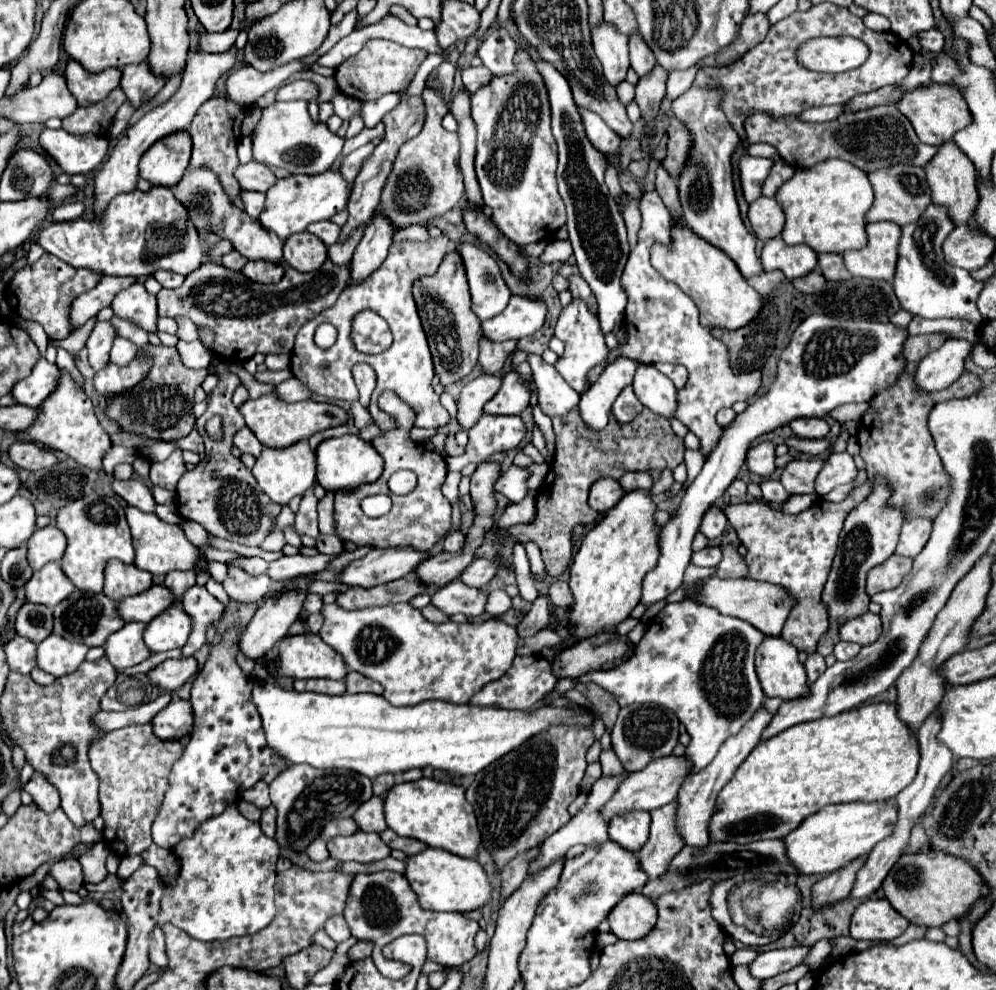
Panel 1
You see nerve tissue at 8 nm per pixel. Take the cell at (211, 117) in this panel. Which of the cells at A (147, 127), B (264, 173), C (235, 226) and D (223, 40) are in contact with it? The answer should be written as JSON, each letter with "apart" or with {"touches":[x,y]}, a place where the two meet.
{"A":{"touches":[197,110]},"B":{"touches":[237,178]},"C":{"touches":[217,177]},"D":"apart"}

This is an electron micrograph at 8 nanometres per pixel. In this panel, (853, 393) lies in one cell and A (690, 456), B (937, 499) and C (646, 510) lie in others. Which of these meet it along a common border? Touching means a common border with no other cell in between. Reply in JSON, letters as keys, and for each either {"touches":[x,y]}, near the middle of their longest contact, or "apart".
{"A":{"touches":[697,474]},"B":{"touches":[898,377]},"C":{"touches":[653,566]}}

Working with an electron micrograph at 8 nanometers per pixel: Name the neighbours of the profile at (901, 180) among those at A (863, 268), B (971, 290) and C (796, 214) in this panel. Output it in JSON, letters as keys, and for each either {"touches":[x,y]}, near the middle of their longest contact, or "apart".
{"A":{"touches":[886,220]},"B":{"touches":[919,216]},"C":{"touches":[873,198]}}

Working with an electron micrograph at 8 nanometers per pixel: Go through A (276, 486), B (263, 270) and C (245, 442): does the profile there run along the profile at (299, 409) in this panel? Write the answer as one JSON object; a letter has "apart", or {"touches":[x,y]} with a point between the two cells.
{"A":{"touches":[287,446]},"B":"apart","C":{"touches":[255,436]}}

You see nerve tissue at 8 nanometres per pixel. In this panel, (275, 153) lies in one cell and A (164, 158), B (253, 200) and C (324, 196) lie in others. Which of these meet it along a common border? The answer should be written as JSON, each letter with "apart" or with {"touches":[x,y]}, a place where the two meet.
{"A":"apart","B":"apart","C":{"touches":[309,174]}}

